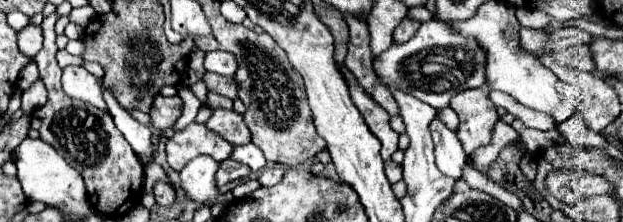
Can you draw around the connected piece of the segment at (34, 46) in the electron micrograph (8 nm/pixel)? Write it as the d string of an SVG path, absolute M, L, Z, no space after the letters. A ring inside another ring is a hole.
M28 25L18 31L18 47L22 55L34 59L34 55L42 49L42 29L36 25Z

